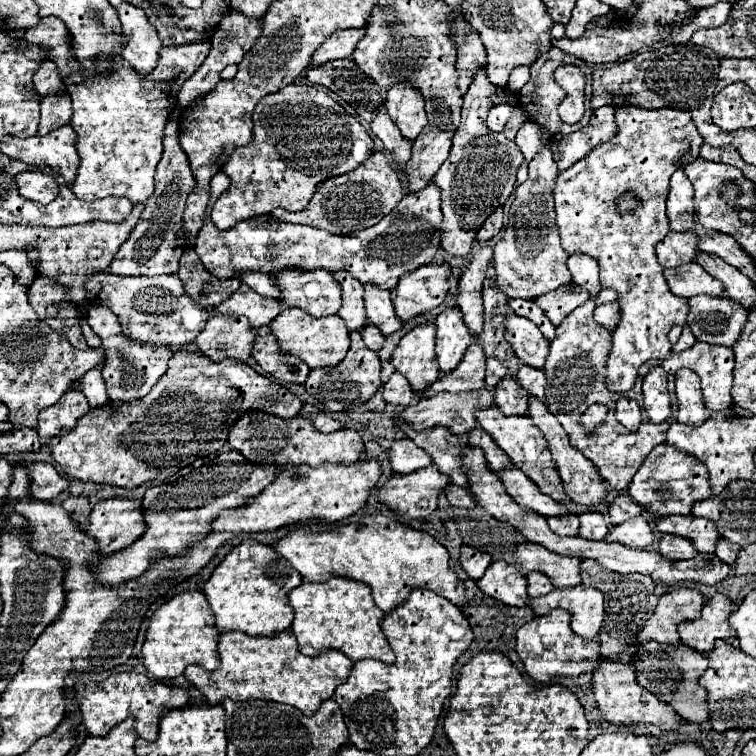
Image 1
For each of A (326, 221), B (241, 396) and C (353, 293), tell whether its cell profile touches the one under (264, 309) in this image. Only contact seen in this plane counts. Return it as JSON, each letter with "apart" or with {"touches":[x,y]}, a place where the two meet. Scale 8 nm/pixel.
{"A":"apart","B":"apart","C":"apart"}

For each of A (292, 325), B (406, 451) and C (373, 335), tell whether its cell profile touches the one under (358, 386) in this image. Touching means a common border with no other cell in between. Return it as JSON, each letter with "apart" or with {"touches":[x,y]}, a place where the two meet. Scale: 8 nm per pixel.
{"A":{"touches":[340,361]},"B":"apart","C":{"touches":[366,345]}}

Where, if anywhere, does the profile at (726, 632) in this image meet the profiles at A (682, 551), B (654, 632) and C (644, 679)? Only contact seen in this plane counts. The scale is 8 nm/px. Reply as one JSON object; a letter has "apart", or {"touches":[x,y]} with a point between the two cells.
{"A":"apart","B":{"touches":[689,620]},"C":{"touches":[692,649]}}

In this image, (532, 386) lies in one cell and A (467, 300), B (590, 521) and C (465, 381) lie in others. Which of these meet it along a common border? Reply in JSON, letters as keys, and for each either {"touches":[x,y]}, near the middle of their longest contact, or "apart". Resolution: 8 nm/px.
{"A":"apart","B":"apart","C":"apart"}

